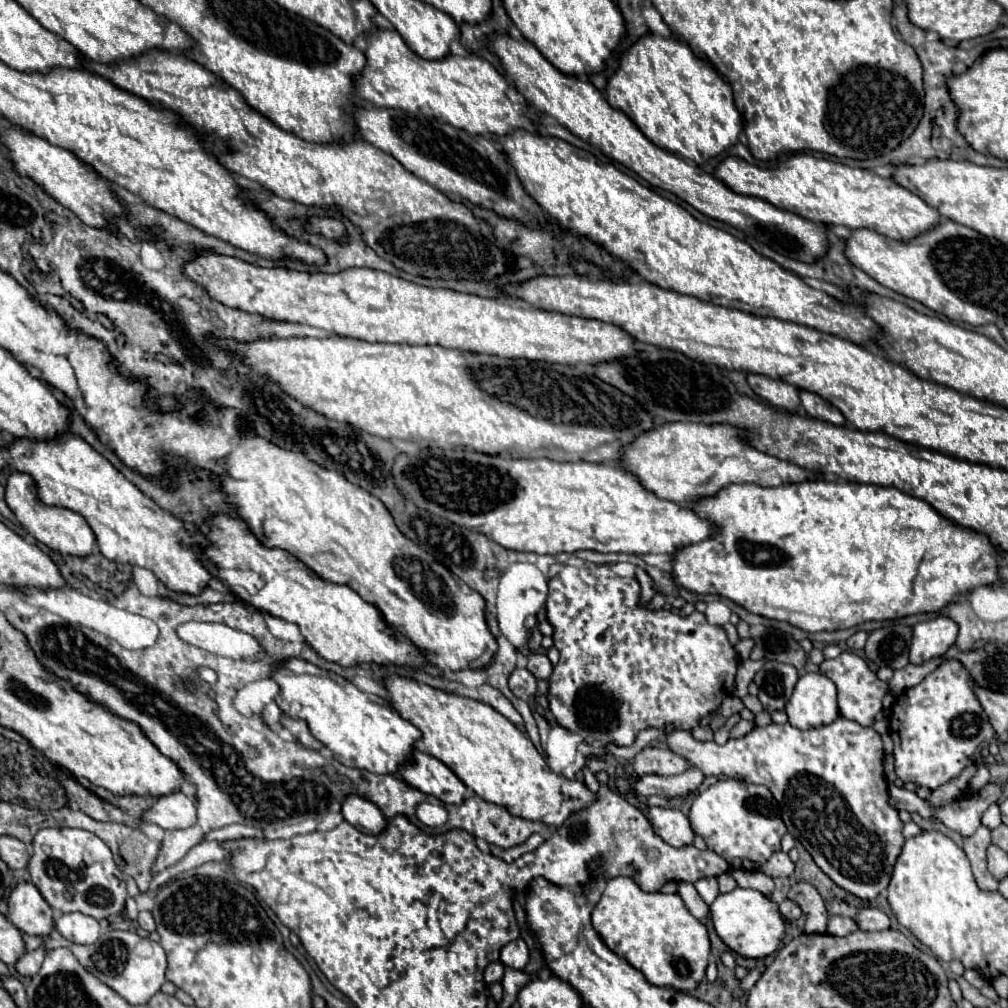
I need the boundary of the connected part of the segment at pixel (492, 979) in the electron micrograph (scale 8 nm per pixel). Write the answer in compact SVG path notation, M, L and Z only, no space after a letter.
M489 963L485 967L485 981L487 983L497 983L503 977L503 965L501 963Z

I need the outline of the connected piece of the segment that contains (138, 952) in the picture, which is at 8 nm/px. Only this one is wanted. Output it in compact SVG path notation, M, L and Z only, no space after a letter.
M103 931L93 945L69 943L69 949L77 961L93 973L101 983L109 985L117 995L121 995L131 1005L147 1003L165 983L167 957L159 943L139 937L135 931Z

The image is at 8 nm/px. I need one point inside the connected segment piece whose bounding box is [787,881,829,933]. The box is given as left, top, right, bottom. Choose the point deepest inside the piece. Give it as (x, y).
(805, 895)

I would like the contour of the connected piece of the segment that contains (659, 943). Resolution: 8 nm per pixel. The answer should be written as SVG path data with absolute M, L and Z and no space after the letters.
M613 877L607 881L607 887L603 891L601 901L595 905L591 913L593 929L601 935L603 943L617 953L619 957L627 959L635 969L639 969L649 983L657 987L671 987L675 991L693 991L705 977L705 969L709 963L709 935L705 925L701 925L685 907L683 899L675 895L665 893L643 893L633 879L625 877Z

